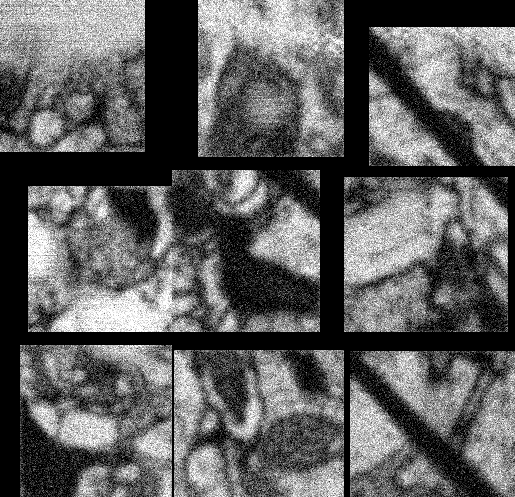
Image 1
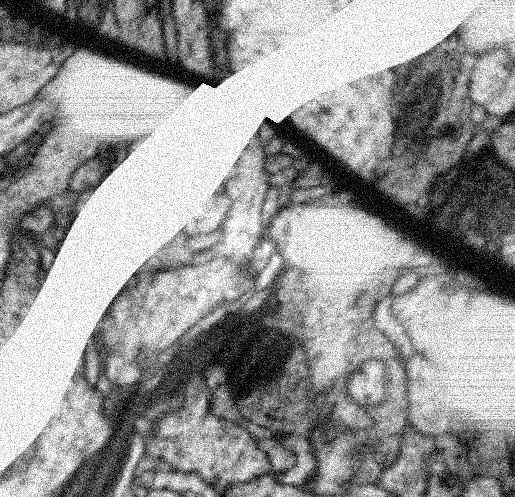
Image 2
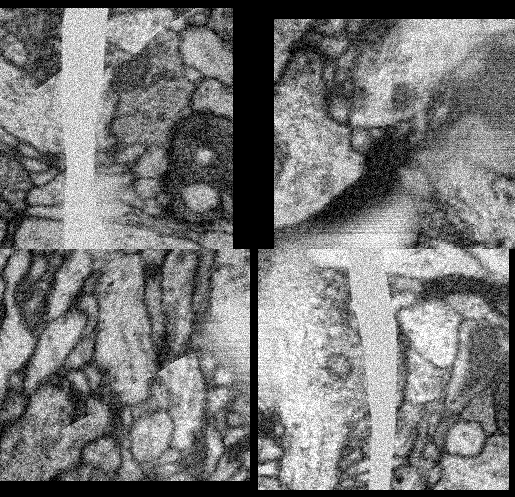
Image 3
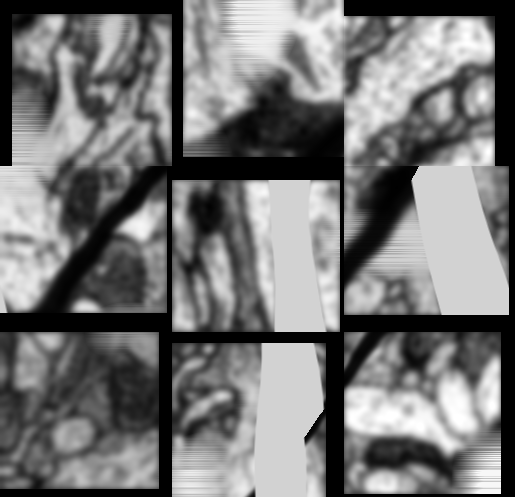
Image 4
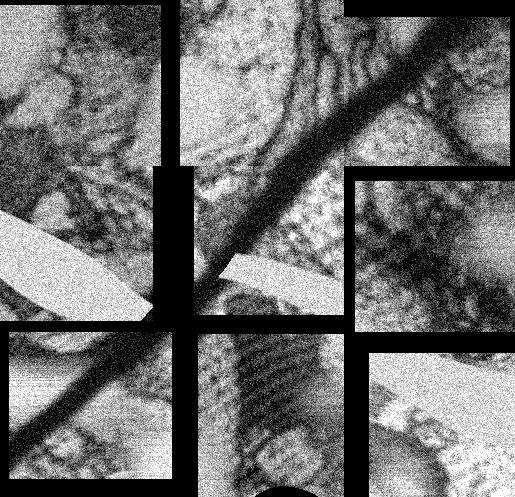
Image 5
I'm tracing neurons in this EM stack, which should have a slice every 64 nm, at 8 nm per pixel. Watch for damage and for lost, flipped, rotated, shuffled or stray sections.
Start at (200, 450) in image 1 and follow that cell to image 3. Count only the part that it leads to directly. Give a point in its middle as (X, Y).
(54, 345)

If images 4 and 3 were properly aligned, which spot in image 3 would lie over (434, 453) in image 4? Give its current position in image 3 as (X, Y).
(479, 293)

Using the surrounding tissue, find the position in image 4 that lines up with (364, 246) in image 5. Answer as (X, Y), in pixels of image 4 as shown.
(463, 145)

